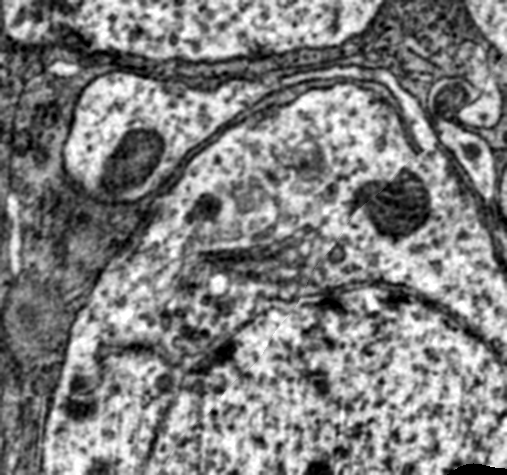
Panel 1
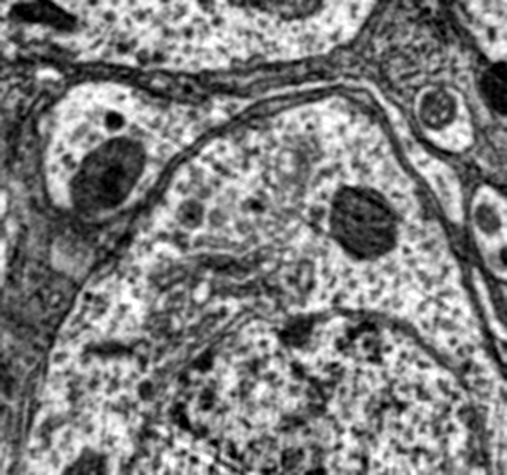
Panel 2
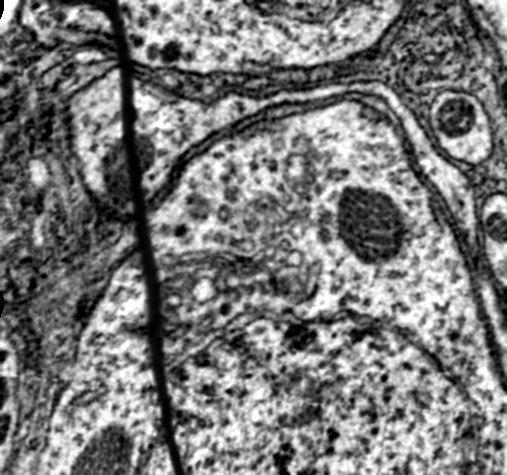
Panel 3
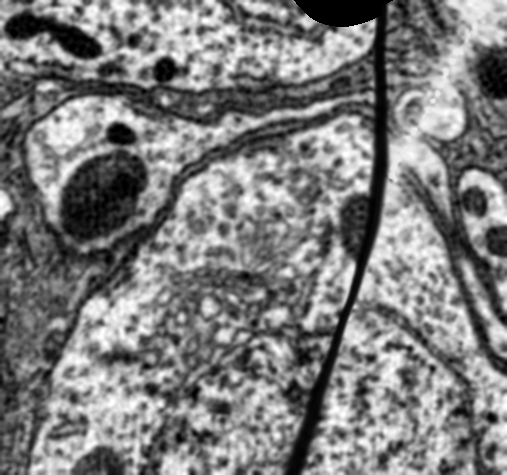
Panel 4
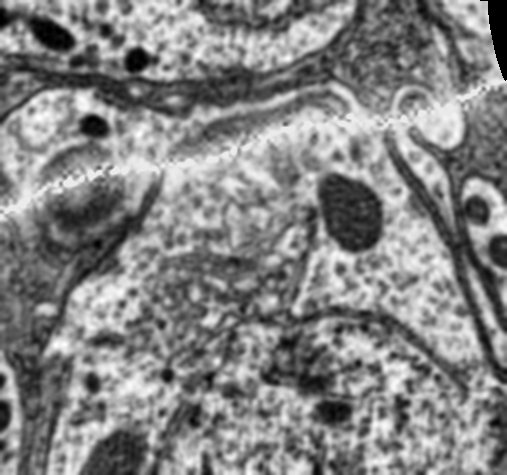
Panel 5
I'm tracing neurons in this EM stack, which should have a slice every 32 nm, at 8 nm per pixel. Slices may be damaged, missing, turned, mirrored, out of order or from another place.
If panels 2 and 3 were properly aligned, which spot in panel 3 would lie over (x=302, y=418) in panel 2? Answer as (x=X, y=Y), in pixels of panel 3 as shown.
(x=297, y=419)

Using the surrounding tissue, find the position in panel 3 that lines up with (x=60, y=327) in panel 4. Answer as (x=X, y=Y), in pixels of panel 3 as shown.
(x=90, y=294)

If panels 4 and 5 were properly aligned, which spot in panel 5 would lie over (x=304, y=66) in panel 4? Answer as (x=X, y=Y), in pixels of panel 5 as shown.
(x=269, y=55)

